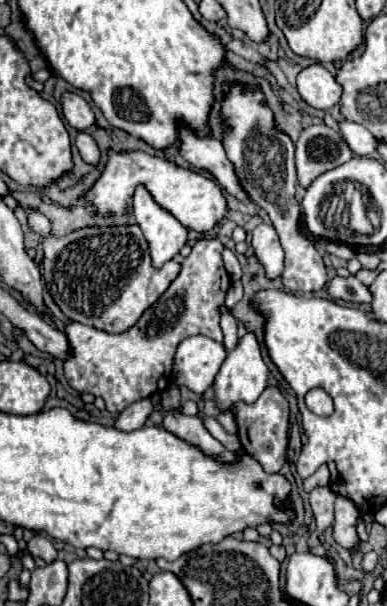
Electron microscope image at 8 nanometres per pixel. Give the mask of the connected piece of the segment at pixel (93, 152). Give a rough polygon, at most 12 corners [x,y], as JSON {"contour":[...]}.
{"contour":[[79,132],[75,142],[81,158],[97,166],[99,144],[89,132]]}

